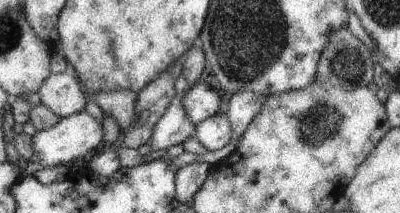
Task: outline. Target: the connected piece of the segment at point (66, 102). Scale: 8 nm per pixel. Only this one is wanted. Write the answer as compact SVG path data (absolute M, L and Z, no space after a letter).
M69 64L64 73L51 74L42 83L38 94L41 105L48 107L61 119L85 111L86 94L75 70Z

